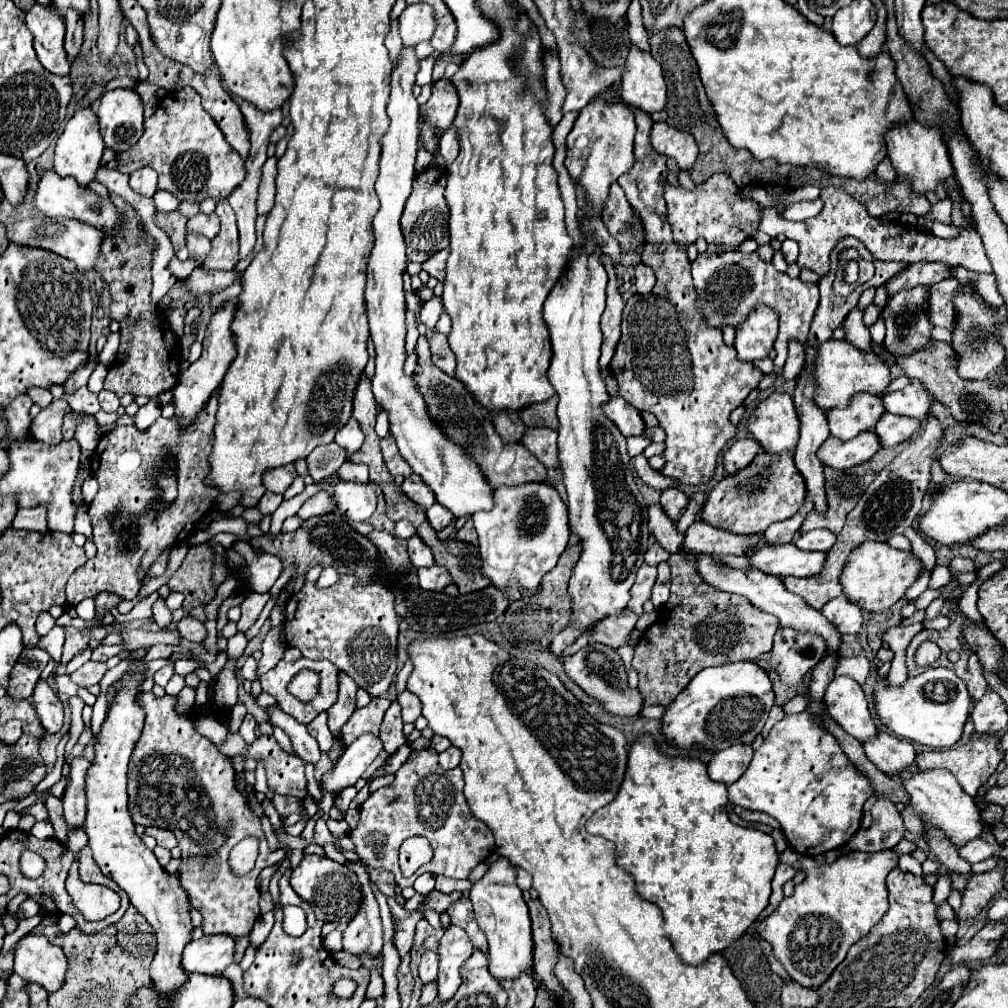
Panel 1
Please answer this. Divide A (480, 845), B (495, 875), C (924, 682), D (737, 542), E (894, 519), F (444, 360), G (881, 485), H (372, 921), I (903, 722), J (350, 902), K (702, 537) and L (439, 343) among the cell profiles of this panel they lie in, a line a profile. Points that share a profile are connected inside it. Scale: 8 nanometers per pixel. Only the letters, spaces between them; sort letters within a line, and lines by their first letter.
A
B
C I
D K
E G
F L
H
J

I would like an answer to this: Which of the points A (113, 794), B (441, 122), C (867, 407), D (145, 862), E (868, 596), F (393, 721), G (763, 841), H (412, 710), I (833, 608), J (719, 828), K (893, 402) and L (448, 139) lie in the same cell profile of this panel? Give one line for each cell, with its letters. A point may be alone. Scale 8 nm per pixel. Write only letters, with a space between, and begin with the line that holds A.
A D
B
C
E
F
G J
H
I
K
L

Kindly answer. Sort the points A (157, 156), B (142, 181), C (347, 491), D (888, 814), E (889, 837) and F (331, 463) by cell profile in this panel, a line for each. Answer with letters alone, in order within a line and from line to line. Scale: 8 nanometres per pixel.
A
B
C
D E
F

